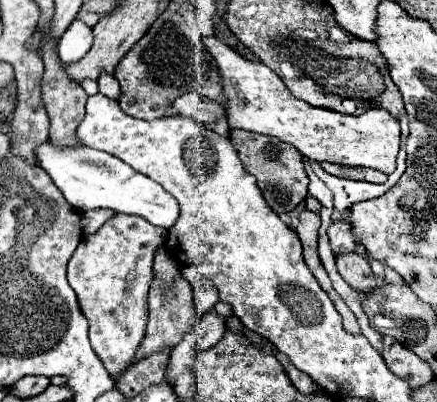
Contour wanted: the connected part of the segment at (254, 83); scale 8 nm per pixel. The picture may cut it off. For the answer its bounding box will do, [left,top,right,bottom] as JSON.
[205,37,399,175]

